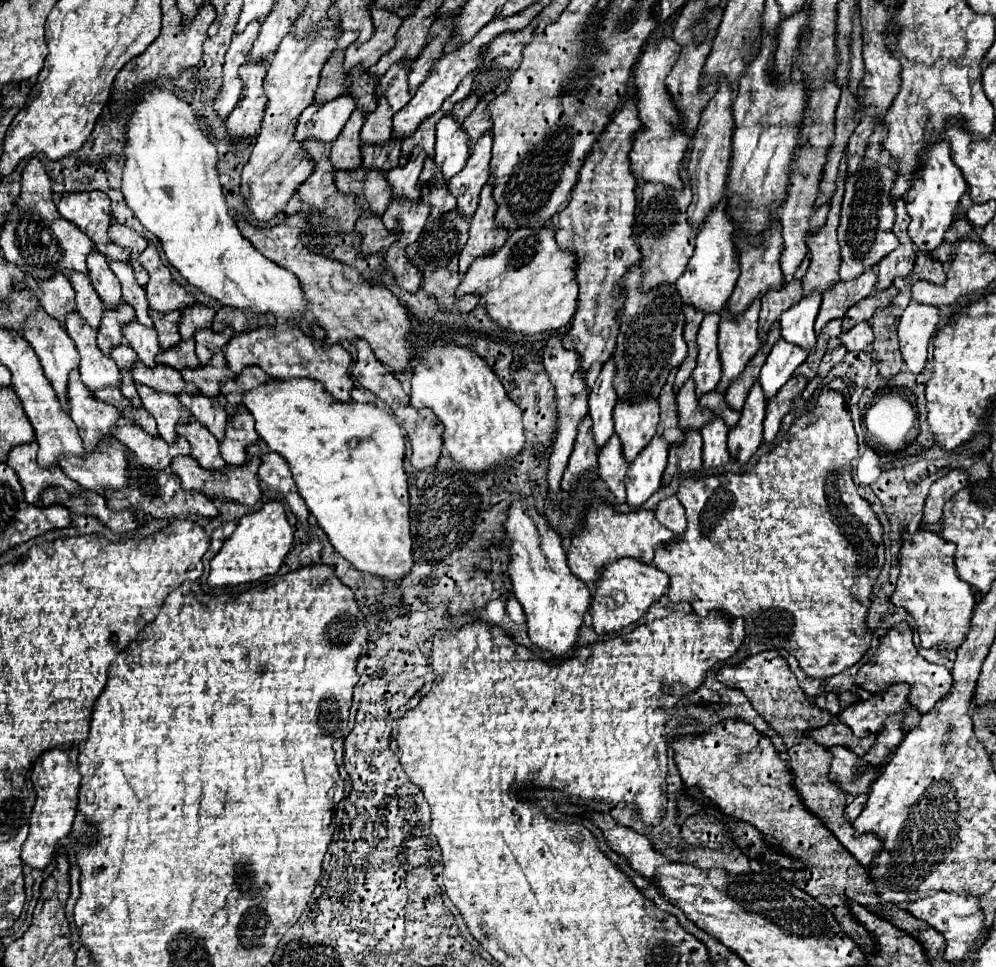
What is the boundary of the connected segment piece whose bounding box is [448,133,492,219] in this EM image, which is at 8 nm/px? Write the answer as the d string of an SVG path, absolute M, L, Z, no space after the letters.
M486 133L472 149L466 167L448 181L448 191L456 197L458 211L464 213L464 217L468 219L474 215L480 189L486 185L490 177L490 149L492 135Z

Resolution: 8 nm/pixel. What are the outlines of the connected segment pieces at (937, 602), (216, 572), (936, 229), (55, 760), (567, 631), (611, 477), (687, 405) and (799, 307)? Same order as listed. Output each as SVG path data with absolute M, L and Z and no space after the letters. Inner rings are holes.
M918 529L912 537L906 537L906 533L904 533L904 543L902 543L902 549L900 549L900 577L898 577L894 593L890 595L890 601L896 607L904 607L914 617L916 629L920 633L920 645L924 649L946 645L946 649L942 653L950 653L952 649L956 649L963 642L969 630L968 623L974 605L976 605L976 599L974 599L974 593L972 593L970 585L956 575L954 551L956 551L956 547L952 543L944 541L938 533L932 533L928 529Z
M276 501L266 503L260 511L248 513L238 521L236 531L230 539L224 541L218 555L210 561L210 575L208 575L208 587L234 587L242 583L254 583L264 579L266 575L276 575L286 553L290 551L290 545L294 541L294 531L286 519L284 507Z
M944 139L942 143L930 145L928 153L926 151L922 153L922 167L920 167L916 181L912 183L910 191L904 195L906 209L912 219L910 227L908 227L908 235L920 251L930 253L944 243L944 233L950 229L958 201L966 191L968 191L966 181L950 157L948 141Z
M78 747L50 749L42 753L32 767L36 803L30 817L30 833L22 847L22 863L32 869L44 869L54 855L56 843L64 839L72 829L76 807L78 807L78 787L80 787L80 773L78 773L76 757L78 757Z
M534 499L514 501L508 511L506 521L510 543L510 579L516 591L516 599L520 601L526 613L526 629L528 637L540 649L560 657L568 653L578 641L580 627L584 623L584 615L590 609L592 595L590 589L580 581L566 565L566 553L562 549L560 535L548 527L546 519L538 515ZM540 553L546 557L546 563L540 563Z
M616 435L610 437L610 441L600 449L598 453L598 475L600 481L606 483L608 491L614 495L614 503L624 503L626 493L624 493L624 475L628 469L628 463L624 461L620 439Z
M688 379L688 381L682 385L676 401L678 401L678 427L680 427L682 431L688 431L690 419L692 419L694 411L698 409L698 399L696 399L696 395L694 395L694 381L692 381L692 379Z
M812 293L810 297L802 297L796 305L792 305L788 311L782 313L780 317L780 327L782 327L782 339L798 345L806 351L810 351L816 345L816 335L814 335L814 319L820 307L822 295Z

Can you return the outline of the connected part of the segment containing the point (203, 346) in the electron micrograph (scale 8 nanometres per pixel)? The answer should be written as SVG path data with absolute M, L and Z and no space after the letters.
M224 327L222 333L215 333L212 329L198 329L194 341L200 365L206 365L212 359L212 353L222 350L234 335L231 327Z

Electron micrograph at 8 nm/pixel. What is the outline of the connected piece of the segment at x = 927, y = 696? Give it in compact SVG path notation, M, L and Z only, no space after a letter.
M900 623L896 627L892 627L886 637L882 639L878 651L874 653L874 657L860 667L858 675L856 675L856 683L870 691L870 693L880 693L884 689L890 689L896 681L908 683L910 685L910 701L914 707L918 707L920 713L928 713L936 701L940 701L946 693L948 693L948 675L950 671L944 665L936 665L936 663L928 663L918 649L912 643L912 629L908 623Z

